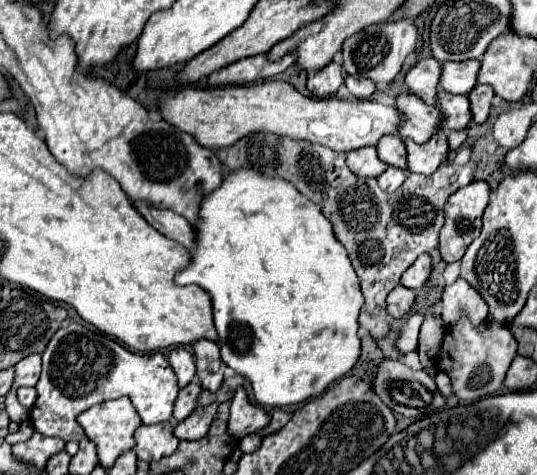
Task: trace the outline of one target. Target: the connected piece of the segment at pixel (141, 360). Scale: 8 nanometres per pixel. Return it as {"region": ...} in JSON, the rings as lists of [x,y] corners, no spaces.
{"region":[[[70,323],[68,327],[58,329],[46,345],[36,391],[38,401],[30,413],[34,429],[44,437],[80,441],[84,429],[76,423],[76,417],[98,403],[120,399],[124,395],[132,397],[136,411],[146,417],[146,425],[170,421],[180,387],[174,369],[160,351],[134,353],[108,335],[98,333],[94,327]]]}

